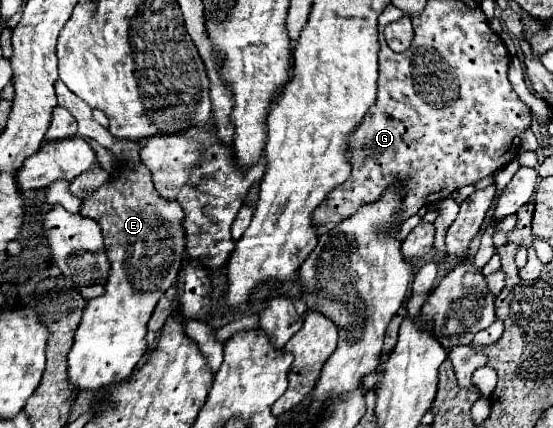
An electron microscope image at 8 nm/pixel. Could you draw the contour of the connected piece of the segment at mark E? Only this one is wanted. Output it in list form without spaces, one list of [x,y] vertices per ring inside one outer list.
[[[139,164],[135,170],[121,170],[121,176],[113,176],[107,184],[87,196],[87,200],[81,202],[79,214],[93,218],[101,226],[111,270],[105,284],[105,294],[91,298],[85,306],[83,318],[75,332],[75,344],[69,352],[69,378],[77,390],[103,390],[111,384],[127,380],[147,350],[147,322],[159,298],[175,284],[183,264],[183,208],[179,208],[179,204],[173,200],[163,200],[153,186],[151,170],[145,164]]]

